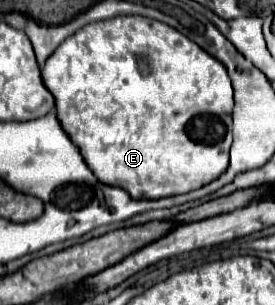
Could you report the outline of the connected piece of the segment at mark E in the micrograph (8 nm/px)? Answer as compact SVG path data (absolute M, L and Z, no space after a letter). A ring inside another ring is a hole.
M117 16L113 20L101 20L95 24L87 24L81 30L77 30L75 34L71 34L69 38L65 38L65 42L61 42L61 46L57 46L57 50L43 64L41 76L43 76L45 88L55 98L55 110L57 110L57 120L59 120L61 128L73 140L73 144L79 148L89 170L97 176L99 182L109 184L109 186L121 186L125 192L129 192L131 198L155 200L155 198L185 194L185 192L197 190L197 188L213 182L229 166L233 88L231 88L231 80L227 76L227 70L219 60L215 60L205 50L201 50L193 40L189 40L187 36L183 36L181 32L177 32L175 28L171 28L163 22L157 22L157 20L145 18L145 16ZM139 58L143 58L149 64L147 74L141 72Z

